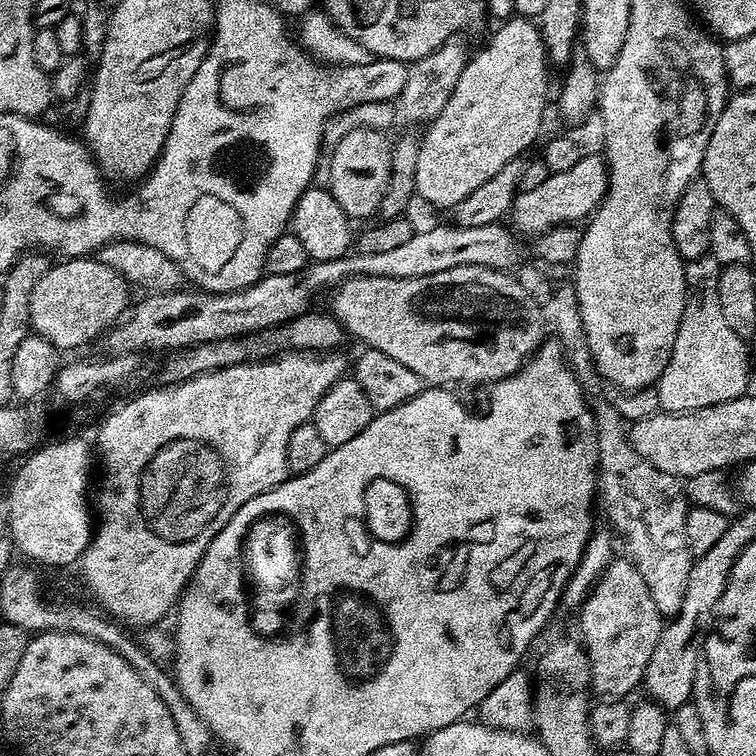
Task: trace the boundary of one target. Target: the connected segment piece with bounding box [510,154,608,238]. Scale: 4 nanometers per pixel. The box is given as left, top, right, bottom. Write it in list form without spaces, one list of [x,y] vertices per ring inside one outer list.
[[[584,154],[571,170],[563,174],[549,174],[546,182],[541,182],[535,190],[517,191],[516,199],[512,201],[510,220],[516,223],[517,233],[525,232],[528,238],[535,238],[555,224],[572,224],[591,217],[604,201],[607,191],[608,166],[605,157]]]

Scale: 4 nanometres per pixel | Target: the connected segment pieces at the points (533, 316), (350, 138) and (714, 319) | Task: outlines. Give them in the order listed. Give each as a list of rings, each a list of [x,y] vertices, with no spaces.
[[[454,266],[454,270],[441,270],[439,274],[426,274],[422,278],[378,278],[377,276],[352,276],[348,280],[343,280],[331,297],[331,315],[335,316],[341,329],[352,336],[357,336],[361,340],[361,345],[382,350],[382,354],[390,354],[390,358],[395,358],[397,362],[402,362],[402,366],[410,366],[418,378],[424,380],[428,386],[456,386],[452,384],[485,384],[491,386],[497,380],[502,380],[506,376],[512,376],[525,360],[532,355],[534,349],[541,343],[546,332],[546,324],[540,321],[541,309],[536,301],[522,290],[519,279],[515,275],[499,268],[487,268],[486,266]]]
[[[352,128],[337,142],[332,161],[327,161],[331,194],[353,221],[367,221],[379,213],[382,194],[386,194],[390,178],[392,145],[393,141],[388,140],[387,134],[376,128]]]
[[[711,256],[694,258],[684,266],[684,309],[672,353],[655,385],[656,400],[665,412],[693,412],[745,395],[748,388],[748,348],[745,337],[730,330],[718,302],[722,265]]]

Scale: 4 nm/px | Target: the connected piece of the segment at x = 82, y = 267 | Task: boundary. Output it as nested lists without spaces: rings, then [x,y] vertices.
[[[95,258],[61,259],[53,263],[52,268],[46,270],[46,275],[38,281],[38,286],[34,286],[34,294],[30,298],[32,332],[46,338],[53,346],[61,350],[78,348],[82,344],[98,339],[99,336],[101,339],[106,330],[129,311],[128,291],[130,291],[128,281],[120,273],[110,270],[110,266],[102,266],[102,262]]]

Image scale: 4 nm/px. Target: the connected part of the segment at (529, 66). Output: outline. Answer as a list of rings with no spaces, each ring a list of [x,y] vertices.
[[[513,15],[503,21],[499,27],[500,29],[489,38],[488,45],[481,52],[473,51],[471,53],[468,65],[462,70],[462,78],[458,78],[458,86],[454,86],[454,94],[450,94],[450,102],[446,102],[446,106],[442,106],[442,114],[438,114],[427,125],[428,133],[423,133],[418,154],[416,196],[424,199],[428,204],[433,204],[436,208],[455,209],[456,205],[462,202],[462,198],[474,194],[474,190],[478,190],[478,186],[482,186],[482,182],[490,182],[490,178],[494,178],[494,174],[498,174],[498,170],[502,170],[502,166],[506,166],[511,160],[523,157],[525,155],[523,152],[535,142],[536,135],[540,132],[540,123],[544,120],[544,107],[548,104],[548,68],[550,69],[544,39],[539,27],[531,19],[522,16]]]

